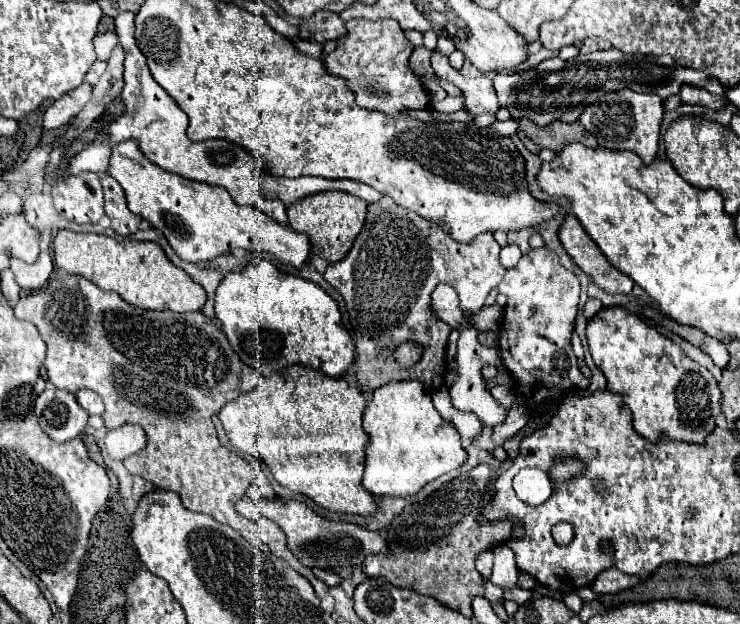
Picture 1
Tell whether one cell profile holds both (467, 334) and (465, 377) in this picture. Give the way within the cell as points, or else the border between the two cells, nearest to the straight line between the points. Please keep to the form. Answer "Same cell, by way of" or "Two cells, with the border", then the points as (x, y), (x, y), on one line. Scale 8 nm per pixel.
Same cell, by way of (466, 356)

